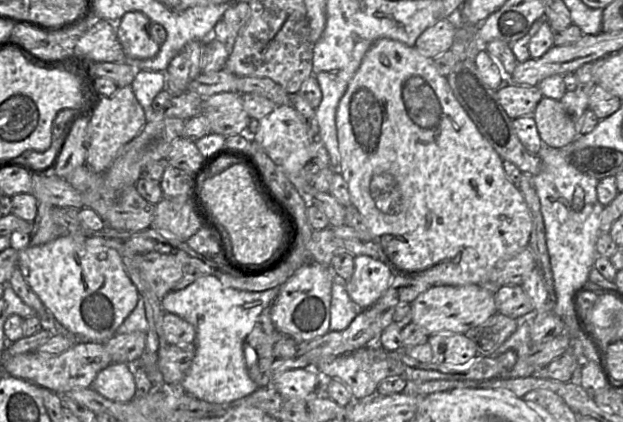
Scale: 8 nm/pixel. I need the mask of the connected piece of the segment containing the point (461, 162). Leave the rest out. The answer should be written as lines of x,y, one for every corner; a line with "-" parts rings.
380,39
370,47
370,49
365,54
359,68
357,69
354,76
348,83
347,89
342,98
340,99
336,110
336,129
338,138
338,148
340,152
340,166
339,169
334,169
334,173
339,172
342,175
343,179
346,181
348,185
351,204
357,208
357,210
364,218
365,223
371,232
372,240
375,241
382,250
382,256
385,255
387,258
389,258
389,260
393,264
395,264
397,267
399,267
401,270
407,273
407,275
410,275
412,277
423,278
424,281
426,281
430,285
430,287
436,285
461,286
468,284
488,286
490,273
493,269
495,269
499,261
507,261
512,257
516,256
523,249
527,248
533,224
532,216
522,193
520,192
518,187
515,186
512,182
510,182
507,178
503,167
503,159
494,150
490,143
482,136
482,134
477,129
476,125
473,123
473,121
470,119
466,111
458,102
449,85
447,77
443,76
438,71
433,59
434,58
429,58
425,56
415,46
408,46
400,41
392,39

